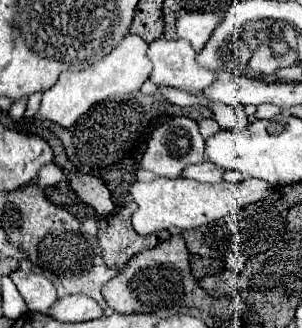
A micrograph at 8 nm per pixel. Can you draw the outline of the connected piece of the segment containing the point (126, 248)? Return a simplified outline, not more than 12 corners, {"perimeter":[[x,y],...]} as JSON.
{"perimeter":[[136,203],[98,221],[102,257],[122,269],[132,255],[170,237],[146,237],[130,223]]}

